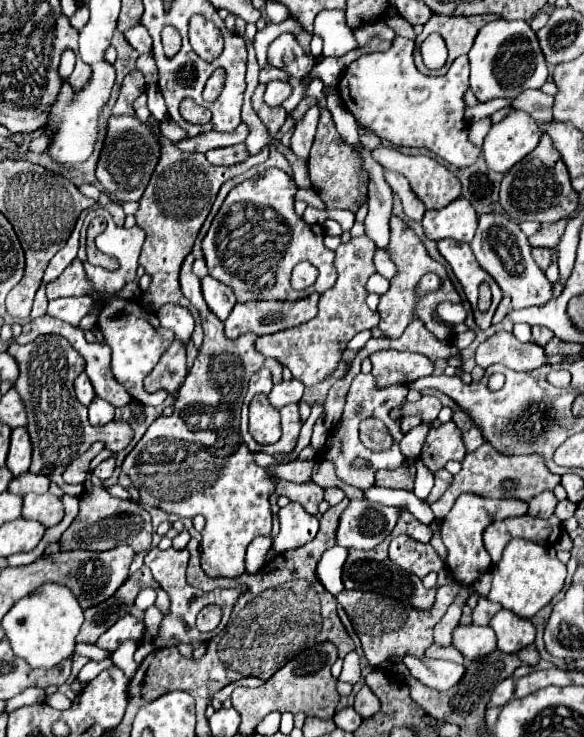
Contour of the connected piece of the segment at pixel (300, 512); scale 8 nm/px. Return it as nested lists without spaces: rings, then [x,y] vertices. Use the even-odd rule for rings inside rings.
[[[297,503],[279,509],[279,523],[279,535],[273,539],[273,547],[271,547],[277,553],[303,547],[317,535],[319,529],[317,519],[309,517],[309,513]]]

